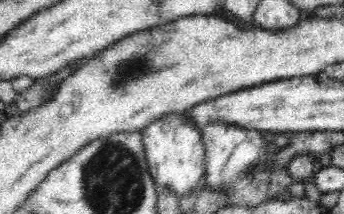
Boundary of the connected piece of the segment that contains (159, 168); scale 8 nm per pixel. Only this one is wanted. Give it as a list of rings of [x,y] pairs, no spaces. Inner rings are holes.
[[[184,113],[162,115],[159,119],[141,132],[148,171],[156,186],[168,187],[180,198],[188,196],[203,186],[205,146],[201,130]]]

